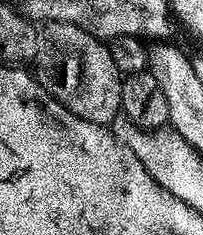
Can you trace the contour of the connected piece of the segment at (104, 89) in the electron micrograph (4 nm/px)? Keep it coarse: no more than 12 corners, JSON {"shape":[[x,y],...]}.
{"shape":[[46,23],[35,64],[48,94],[79,119],[120,115],[110,47]]}

